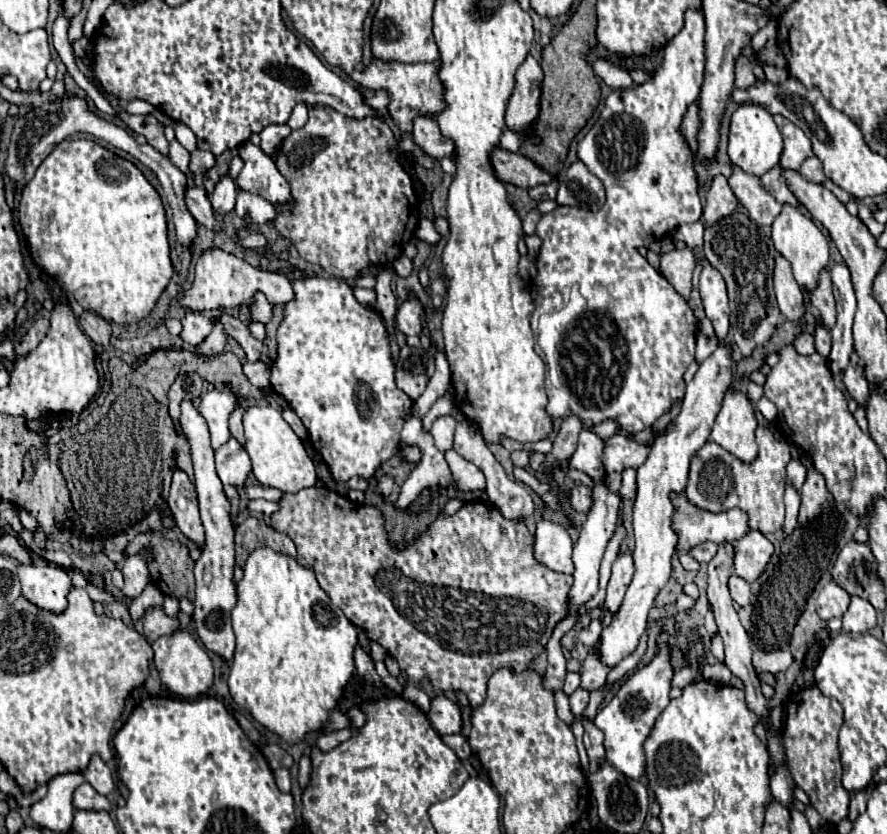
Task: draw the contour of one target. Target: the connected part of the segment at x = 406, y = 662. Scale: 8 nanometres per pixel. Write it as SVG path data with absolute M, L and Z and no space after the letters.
M308 487L308 489L302 489L298 493L284 493L282 499L278 501L278 507L280 509L270 515L270 527L274 527L280 533L286 533L294 541L294 545L298 549L296 561L302 567L314 569L320 587L330 595L332 603L336 607L340 607L344 611L344 615L354 625L362 627L372 641L380 643L388 651L388 655L392 655L398 661L400 669L408 675L408 679L418 683L418 681L422 681L422 677L428 677L432 681L434 689L462 691L462 693L466 693L472 709L476 709L476 707L480 707L484 703L484 699L486 699L486 681L490 679L490 675L496 669L508 667L514 673L522 673L524 669L530 667L530 661L544 651L554 627L562 621L562 617L568 611L568 591L570 591L570 585L572 585L572 575L562 575L562 573L550 571L544 565L540 565L532 555L534 535L528 531L524 519L506 519L492 503L482 503L482 501L464 503L454 515L446 515L446 513L440 511L440 515L434 519L434 523L430 523L430 527L422 535L418 535L410 545L406 545L402 549L396 547L388 539L388 533L384 529L384 515L382 515L380 509L376 509L372 505L354 503L346 495L340 495L340 493L336 493L336 491L328 489L328 487L320 487L320 489L318 487Z

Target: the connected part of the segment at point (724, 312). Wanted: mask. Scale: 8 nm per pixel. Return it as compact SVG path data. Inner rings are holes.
M710 263L702 265L700 273L700 295L706 309L706 317L712 321L716 337L722 341L728 333L728 295L726 295L726 283Z

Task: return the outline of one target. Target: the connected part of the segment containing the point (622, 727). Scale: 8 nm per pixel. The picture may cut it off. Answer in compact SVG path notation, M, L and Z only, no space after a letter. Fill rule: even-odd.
M662 629L658 635L658 651L652 661L640 669L636 669L616 691L610 703L606 703L596 719L594 725L604 733L604 747L606 747L606 761L616 769L622 771L630 779L640 779L644 773L644 741L650 735L658 715L670 703L670 689L672 689L674 669L670 665L670 649L668 649L668 633Z

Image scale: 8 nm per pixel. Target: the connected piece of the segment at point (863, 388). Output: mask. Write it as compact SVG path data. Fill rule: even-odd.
M854 355L850 359L850 365L846 369L846 375L844 375L844 385L850 393L850 397L858 403L858 405L866 405L868 403L868 397L870 397L870 387L868 387L868 381L862 377L862 371L858 369L858 357Z

